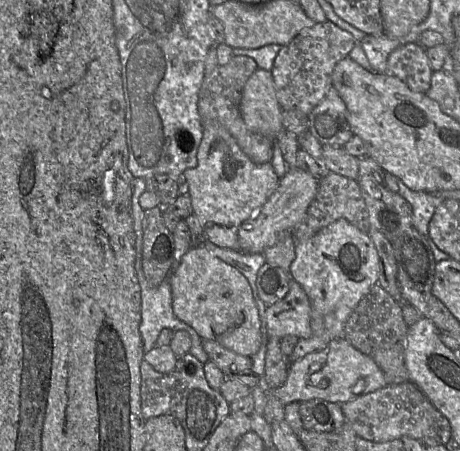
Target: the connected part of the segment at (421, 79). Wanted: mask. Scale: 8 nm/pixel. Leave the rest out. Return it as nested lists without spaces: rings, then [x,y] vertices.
[[[407,43],[395,49],[387,59],[388,73],[406,83],[413,91],[426,93],[433,70],[426,49],[419,43]]]

